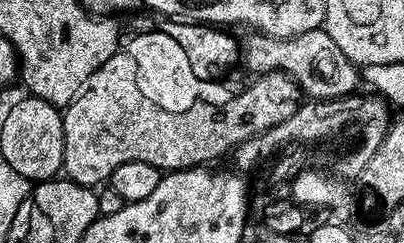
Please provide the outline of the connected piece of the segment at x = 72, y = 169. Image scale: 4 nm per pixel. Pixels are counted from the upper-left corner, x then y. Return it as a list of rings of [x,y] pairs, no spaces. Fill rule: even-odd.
[[[123,57],[119,63],[109,61],[91,77],[82,94],[76,96],[62,115],[64,153],[62,171],[65,178],[88,188],[97,188],[109,180],[110,174],[124,161],[148,161],[148,165],[156,165],[159,171],[184,171],[188,167],[201,167],[213,164],[213,159],[221,155],[229,156],[234,148],[248,141],[253,135],[264,133],[280,121],[288,121],[292,113],[296,113],[300,102],[300,88],[289,75],[282,71],[269,71],[267,75],[259,75],[253,80],[251,87],[246,87],[235,99],[230,99],[222,108],[213,107],[207,101],[198,107],[198,111],[190,111],[190,115],[162,115],[162,111],[154,111],[138,91],[134,91],[134,61]]]

